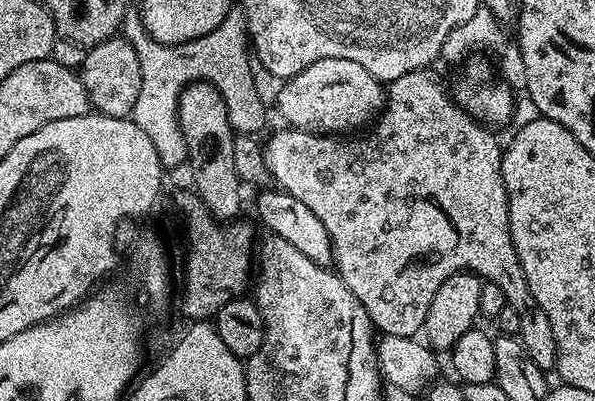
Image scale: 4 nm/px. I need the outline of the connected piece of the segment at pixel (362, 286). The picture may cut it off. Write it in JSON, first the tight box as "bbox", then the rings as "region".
{"bbox":[265,67,559,371],"region":[[[426,67],[423,69],[416,69],[407,75],[399,75],[399,79],[388,82],[387,92],[385,95],[384,110],[376,118],[375,124],[372,126],[373,134],[370,137],[357,137],[354,141],[345,141],[349,139],[342,139],[340,136],[317,136],[314,133],[305,133],[303,130],[292,127],[282,127],[278,133],[273,133],[269,137],[269,142],[265,145],[265,165],[269,168],[269,173],[274,177],[276,188],[285,190],[286,193],[295,195],[295,199],[300,199],[307,207],[311,207],[311,211],[315,211],[316,217],[323,223],[323,227],[327,227],[327,235],[331,235],[331,243],[333,244],[333,260],[335,262],[336,272],[343,279],[343,283],[351,291],[351,295],[355,295],[355,299],[359,299],[359,303],[363,303],[363,311],[367,311],[367,315],[371,319],[374,330],[381,335],[403,335],[404,337],[417,337],[418,334],[424,330],[425,320],[427,319],[427,311],[431,307],[431,299],[435,299],[435,291],[439,291],[439,283],[443,283],[443,279],[447,279],[456,273],[471,272],[476,273],[482,281],[490,281],[499,287],[503,287],[503,295],[507,295],[507,303],[511,307],[515,307],[515,311],[519,311],[519,323],[521,324],[520,338],[523,347],[527,347],[527,355],[531,355],[531,360],[535,362],[541,369],[546,371],[552,370],[553,365],[556,366],[559,361],[559,334],[551,327],[551,319],[549,313],[543,311],[543,307],[539,307],[539,303],[535,303],[535,295],[531,295],[531,287],[527,287],[527,275],[523,275],[523,267],[519,263],[519,255],[515,251],[515,243],[511,239],[511,223],[509,222],[509,196],[503,187],[503,175],[501,174],[501,155],[503,152],[502,142],[497,142],[497,137],[492,128],[486,127],[482,122],[478,121],[472,113],[462,109],[456,100],[445,90],[445,85],[441,82],[441,77],[437,73],[432,73],[432,68]]]}

